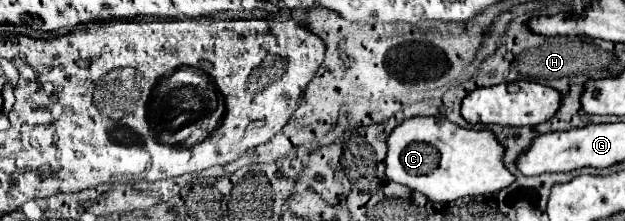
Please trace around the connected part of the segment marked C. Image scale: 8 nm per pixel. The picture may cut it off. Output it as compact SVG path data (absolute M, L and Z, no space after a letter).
M415 116L403 120L393 132L387 136L387 160L385 160L385 178L391 182L403 184L415 192L421 192L431 202L453 202L465 196L493 194L507 188L515 176L503 168L503 148L495 140L491 130L467 130L455 126L449 120L437 120L433 116Z

